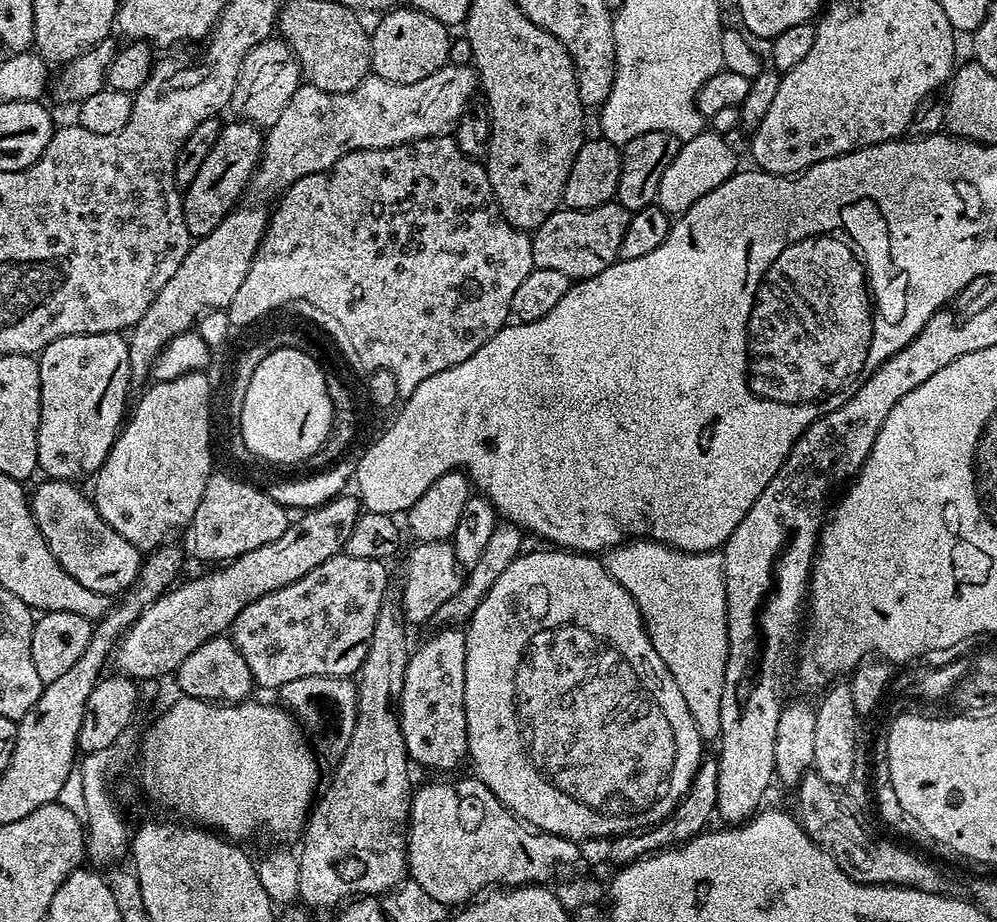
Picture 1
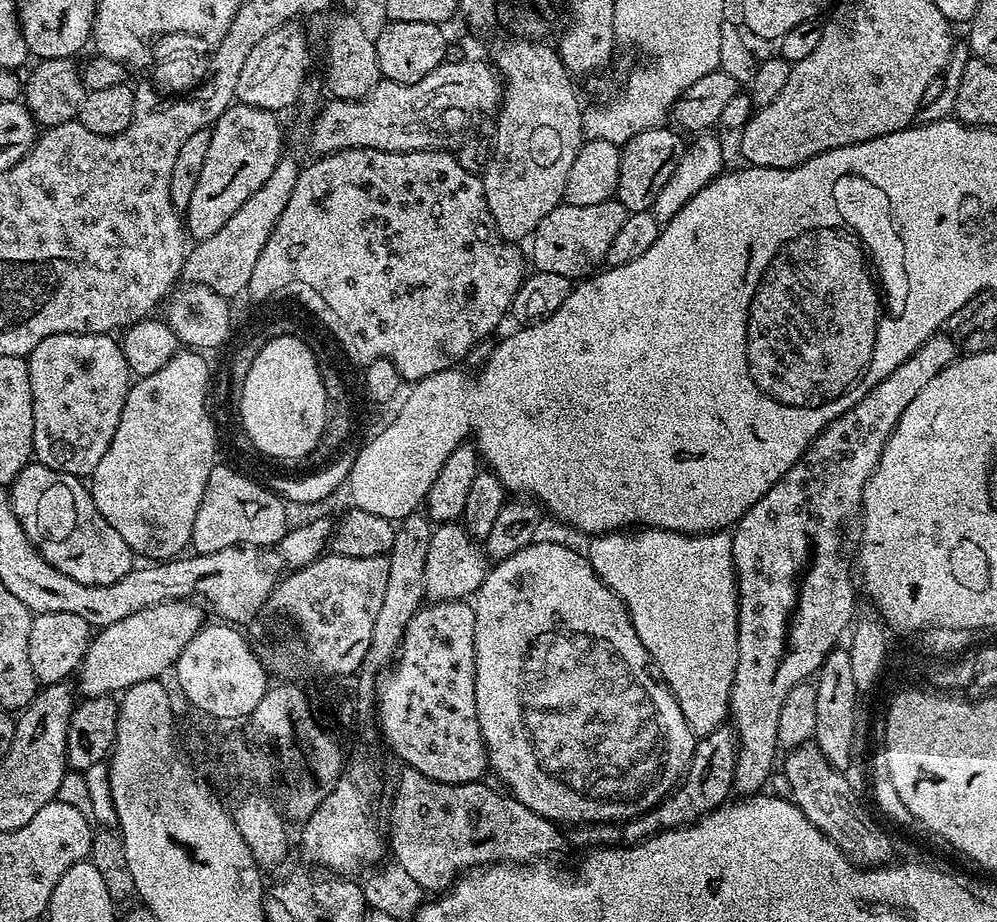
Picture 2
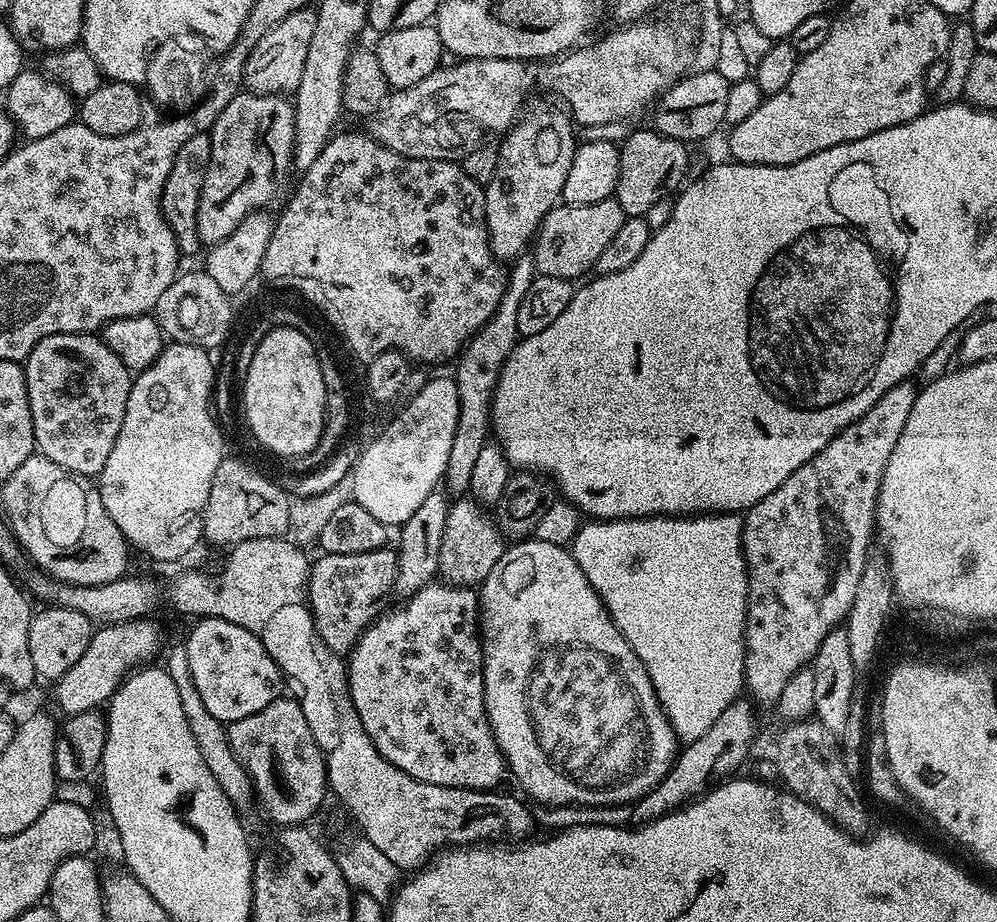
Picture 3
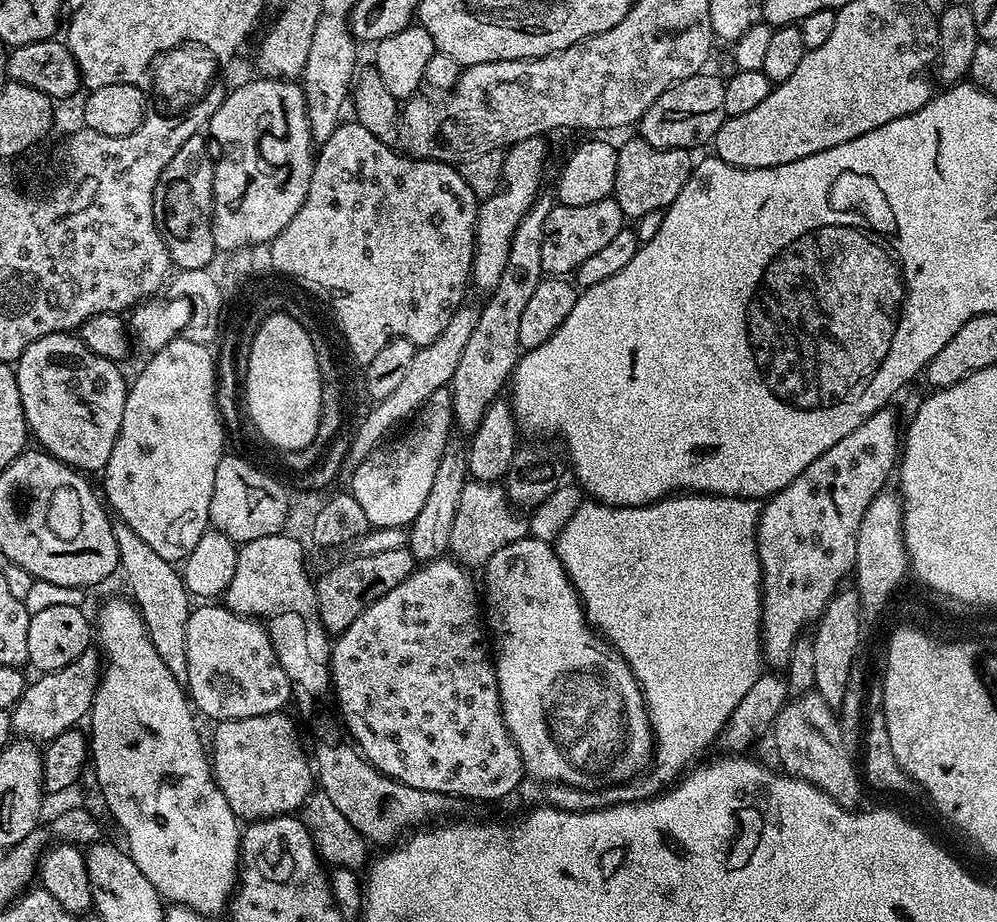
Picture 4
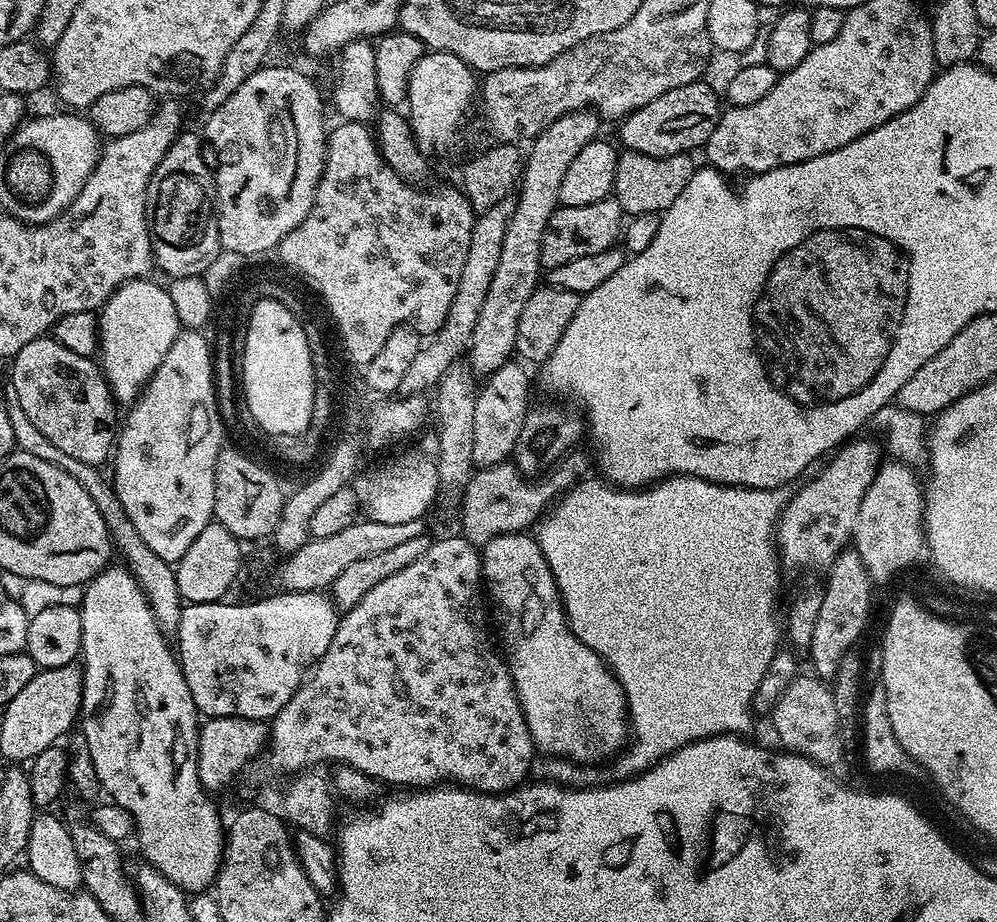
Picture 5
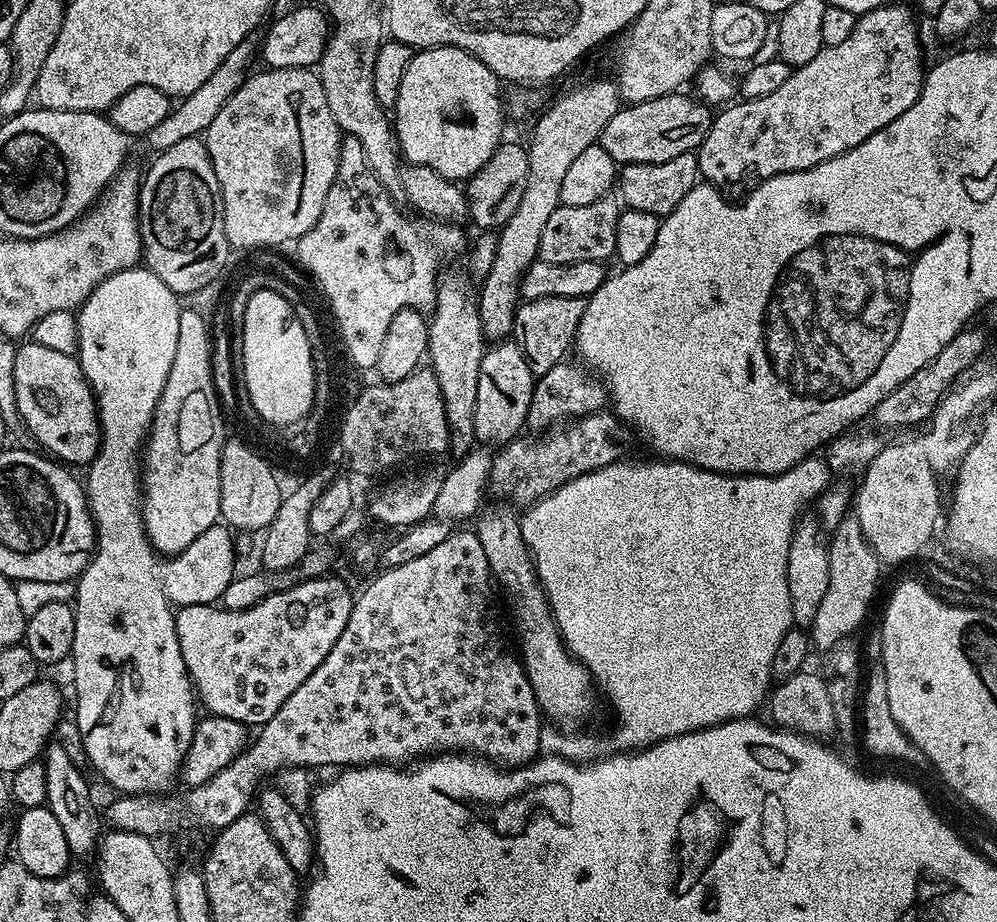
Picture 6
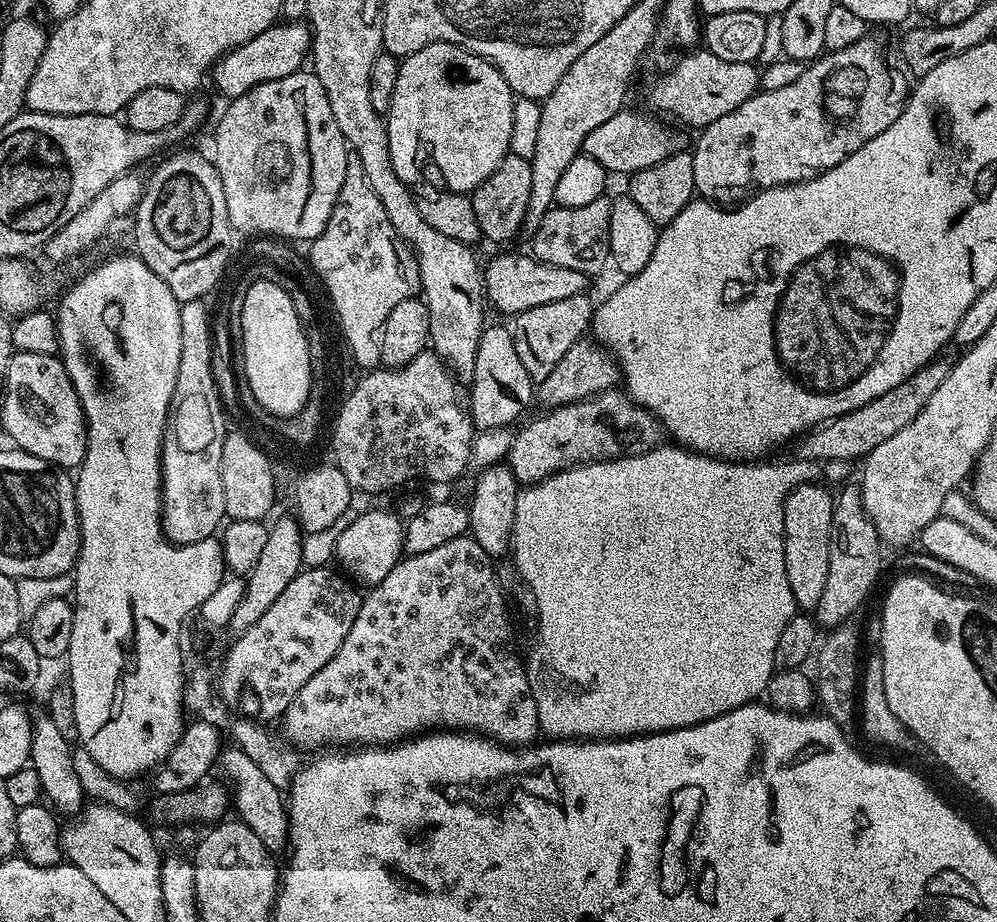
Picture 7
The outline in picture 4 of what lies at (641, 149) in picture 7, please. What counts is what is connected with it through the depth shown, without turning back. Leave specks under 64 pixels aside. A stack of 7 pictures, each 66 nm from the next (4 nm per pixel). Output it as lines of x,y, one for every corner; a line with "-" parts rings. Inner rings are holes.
701,74
678,82
662,94
646,110
638,122
639,139
650,142
655,148
687,148
697,150
703,144
711,145
726,119
724,80
721,77

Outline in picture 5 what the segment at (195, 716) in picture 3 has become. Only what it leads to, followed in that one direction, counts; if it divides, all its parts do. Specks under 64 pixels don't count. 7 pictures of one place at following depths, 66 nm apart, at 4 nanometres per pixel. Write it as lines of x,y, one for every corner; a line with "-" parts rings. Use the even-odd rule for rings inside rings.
11,386
5,387
2,394
6,398
6,414
10,414
10,426
14,430
16,448
26,454
34,454
34,458
42,458
42,462
50,462
50,466
59,466
62,470
66,470
66,474
70,474
70,478
74,478
74,482
78,482
78,486
82,486
82,490
86,490
86,494
94,498
94,506
98,506
98,514
102,514
102,522
106,522
108,535
112,537
113,549
125,560
121,561
144,591
144,596
148,600
150,610
161,632
176,633
182,607
180,587
176,581
176,569
162,558
158,558
158,554
154,554
154,550
150,550
150,546
146,546
145,540
138,535
134,522
130,522
130,518
126,518
126,510
122,510
122,502
118,502
118,494
112,487
111,479
105,473
103,476
97,465
82,462
79,458
58,450
58,446
54,446
54,442
50,442
50,438
46,438
46,434
42,434
42,430
38,430
34,422
30,422
26,410
22,410
22,402
18,402
18,394

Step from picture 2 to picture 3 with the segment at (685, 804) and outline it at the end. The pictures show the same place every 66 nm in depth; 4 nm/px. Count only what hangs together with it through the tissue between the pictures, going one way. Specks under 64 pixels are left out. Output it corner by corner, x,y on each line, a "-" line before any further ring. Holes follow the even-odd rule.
738,698
722,714
718,714
714,726
702,734
702,738
687,743
688,748
679,753
676,763
664,776
664,779
652,792
641,797
632,807
633,823
646,826
651,820
663,819
668,812
676,812
693,798
699,798
708,789
729,779
744,764
744,759
752,752
752,743
756,740
756,712
753,701

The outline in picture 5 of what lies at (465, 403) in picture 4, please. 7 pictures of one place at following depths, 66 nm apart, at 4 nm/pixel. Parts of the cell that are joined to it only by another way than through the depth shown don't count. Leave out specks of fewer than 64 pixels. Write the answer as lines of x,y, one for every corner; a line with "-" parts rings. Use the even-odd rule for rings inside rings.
591,110
567,112
562,118
550,122
542,134
531,141
529,152
526,152
524,170
518,185
518,195
512,217
508,219
506,234
502,238
502,259
498,270
490,280
490,290
486,292
486,302
482,302
482,311
478,322
474,322
472,343
466,353
467,363
477,377
486,378
494,370
513,359
518,334
518,318
522,318
522,309
530,294
542,284
542,234
546,234
546,222
550,214
560,207
558,190
570,162
591,140
597,139
596,132
602,125
601,117

